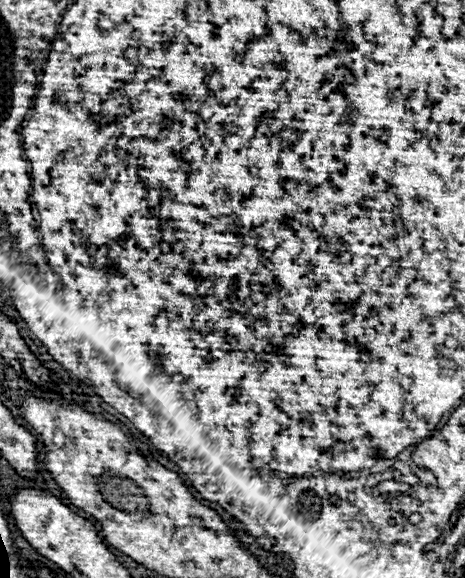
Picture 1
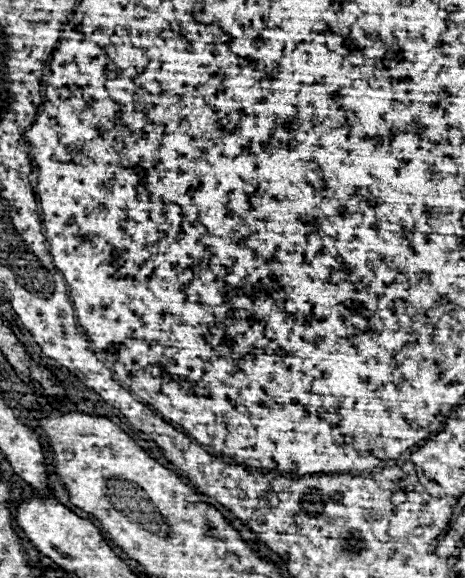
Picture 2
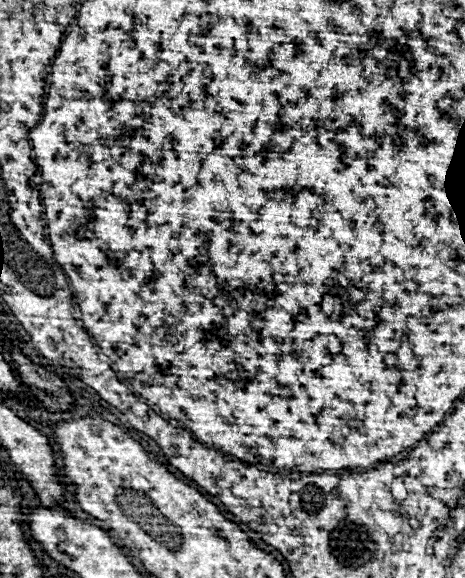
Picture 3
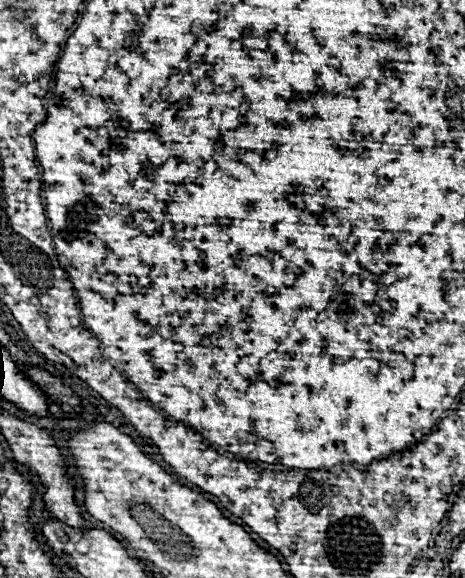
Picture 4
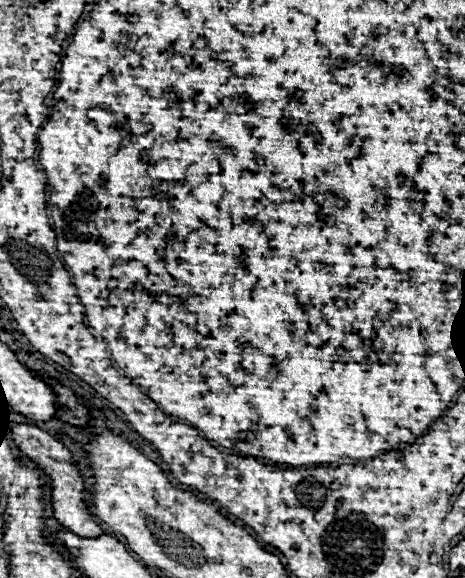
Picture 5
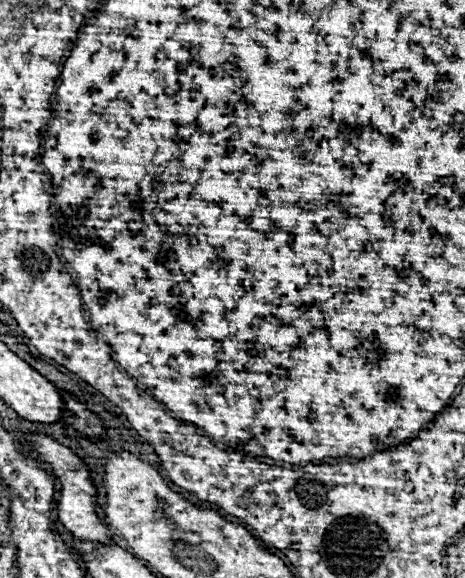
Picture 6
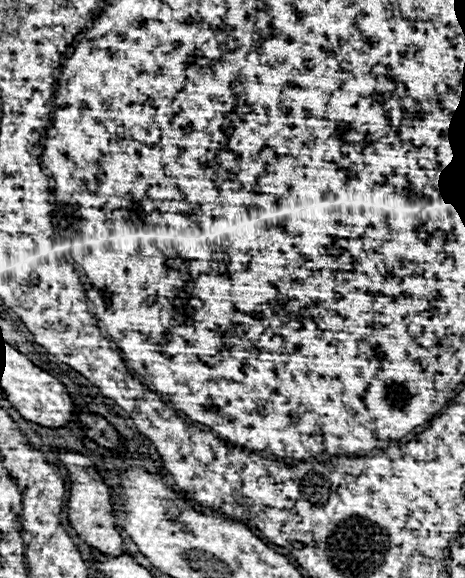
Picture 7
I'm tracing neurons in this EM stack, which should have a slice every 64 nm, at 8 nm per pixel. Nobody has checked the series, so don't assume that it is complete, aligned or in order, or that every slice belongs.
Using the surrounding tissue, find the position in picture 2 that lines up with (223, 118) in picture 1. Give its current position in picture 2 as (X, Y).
(226, 120)

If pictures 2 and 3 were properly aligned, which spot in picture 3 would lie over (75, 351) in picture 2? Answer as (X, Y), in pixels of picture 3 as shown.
(75, 351)

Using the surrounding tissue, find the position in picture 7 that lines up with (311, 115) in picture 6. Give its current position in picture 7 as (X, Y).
(307, 115)

